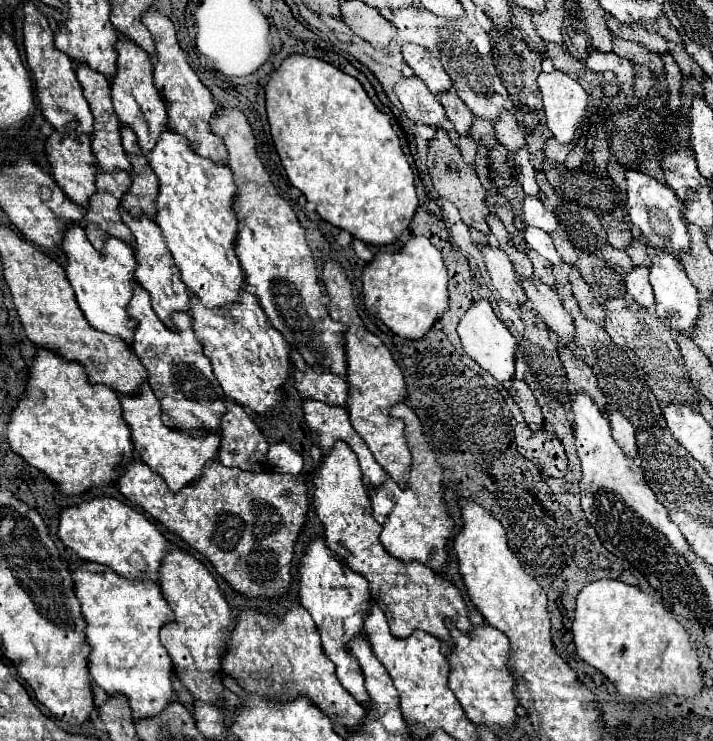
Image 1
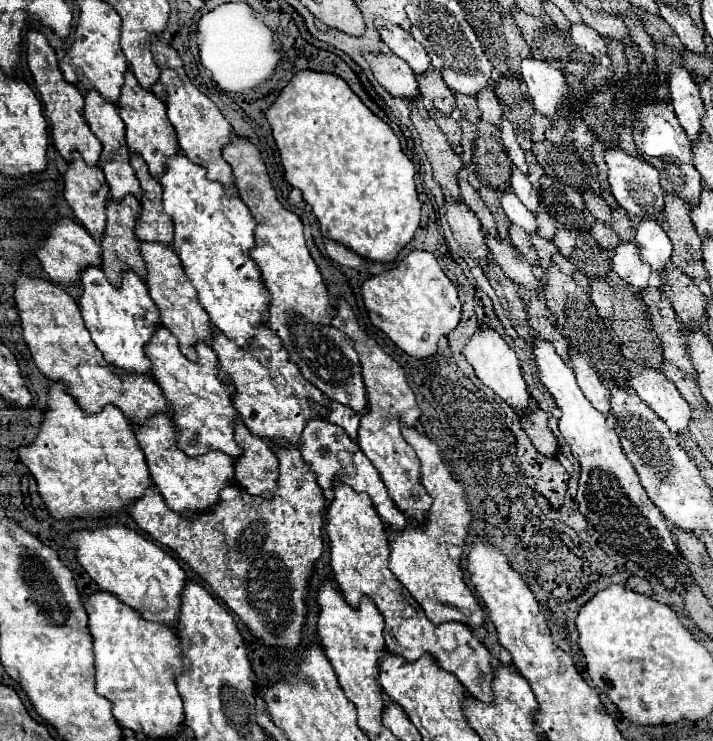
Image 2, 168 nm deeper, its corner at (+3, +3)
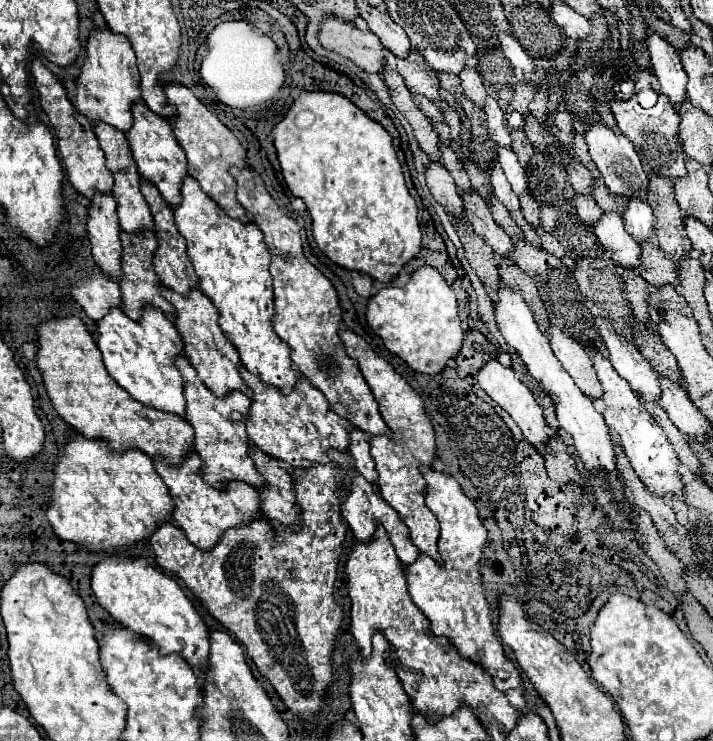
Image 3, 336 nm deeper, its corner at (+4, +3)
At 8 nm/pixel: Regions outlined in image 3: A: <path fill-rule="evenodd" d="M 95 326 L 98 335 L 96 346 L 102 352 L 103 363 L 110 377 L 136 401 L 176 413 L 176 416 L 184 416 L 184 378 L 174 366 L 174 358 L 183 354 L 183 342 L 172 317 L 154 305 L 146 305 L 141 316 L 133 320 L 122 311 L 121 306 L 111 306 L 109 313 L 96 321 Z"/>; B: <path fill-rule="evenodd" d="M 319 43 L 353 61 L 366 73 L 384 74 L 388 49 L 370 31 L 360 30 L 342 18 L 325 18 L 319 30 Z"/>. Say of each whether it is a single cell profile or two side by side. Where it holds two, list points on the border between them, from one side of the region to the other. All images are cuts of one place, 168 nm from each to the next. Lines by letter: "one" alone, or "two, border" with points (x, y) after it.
A: one
B: one

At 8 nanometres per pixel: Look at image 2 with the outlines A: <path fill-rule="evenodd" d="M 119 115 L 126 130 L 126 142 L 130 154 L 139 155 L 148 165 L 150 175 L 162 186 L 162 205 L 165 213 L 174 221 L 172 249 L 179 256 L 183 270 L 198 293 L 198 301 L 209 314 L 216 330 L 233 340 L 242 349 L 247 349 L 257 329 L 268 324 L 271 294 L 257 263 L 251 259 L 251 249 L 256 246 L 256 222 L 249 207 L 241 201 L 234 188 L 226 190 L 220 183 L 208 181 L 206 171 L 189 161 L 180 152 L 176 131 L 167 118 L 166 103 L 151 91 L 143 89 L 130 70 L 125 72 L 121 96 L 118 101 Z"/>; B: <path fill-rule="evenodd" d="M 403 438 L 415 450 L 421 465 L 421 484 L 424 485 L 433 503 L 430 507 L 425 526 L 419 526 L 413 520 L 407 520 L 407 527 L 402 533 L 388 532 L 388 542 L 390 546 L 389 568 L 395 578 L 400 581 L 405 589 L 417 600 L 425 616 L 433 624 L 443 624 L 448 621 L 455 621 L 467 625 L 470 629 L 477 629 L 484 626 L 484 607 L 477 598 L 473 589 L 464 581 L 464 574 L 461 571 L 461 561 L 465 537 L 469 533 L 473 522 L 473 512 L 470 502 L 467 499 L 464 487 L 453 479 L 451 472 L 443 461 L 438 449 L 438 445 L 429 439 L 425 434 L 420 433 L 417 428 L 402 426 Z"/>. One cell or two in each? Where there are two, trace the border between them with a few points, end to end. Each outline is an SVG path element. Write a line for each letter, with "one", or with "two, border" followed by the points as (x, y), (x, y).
A: two, border (180, 152), (172, 155), (165, 163), (165, 171), (161, 175), (160, 180)
B: one

